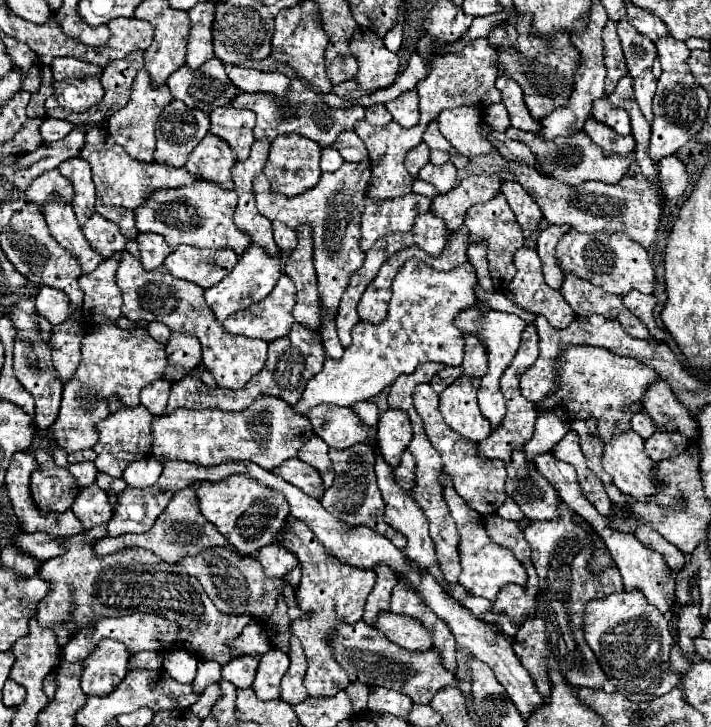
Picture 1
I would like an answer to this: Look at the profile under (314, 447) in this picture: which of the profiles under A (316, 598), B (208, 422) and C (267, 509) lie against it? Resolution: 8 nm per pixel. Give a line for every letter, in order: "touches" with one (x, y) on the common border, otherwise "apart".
A: apart
B: touches (302, 445)
C: apart

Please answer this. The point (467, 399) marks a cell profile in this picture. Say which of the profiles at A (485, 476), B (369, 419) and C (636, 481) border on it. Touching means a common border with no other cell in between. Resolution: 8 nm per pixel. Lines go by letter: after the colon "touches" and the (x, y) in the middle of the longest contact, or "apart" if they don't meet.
A: touches (449, 426)
B: apart
C: apart

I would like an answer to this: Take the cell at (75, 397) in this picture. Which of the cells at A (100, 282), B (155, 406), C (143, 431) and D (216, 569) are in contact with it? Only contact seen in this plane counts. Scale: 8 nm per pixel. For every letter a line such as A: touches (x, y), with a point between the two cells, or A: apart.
A: touches (104, 322)
B: touches (145, 386)
C: touches (97, 432)
D: apart

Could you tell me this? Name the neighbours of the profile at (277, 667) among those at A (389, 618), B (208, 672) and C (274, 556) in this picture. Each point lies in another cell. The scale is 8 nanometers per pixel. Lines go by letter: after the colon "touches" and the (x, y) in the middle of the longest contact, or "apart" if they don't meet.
A: apart
B: apart
C: apart

